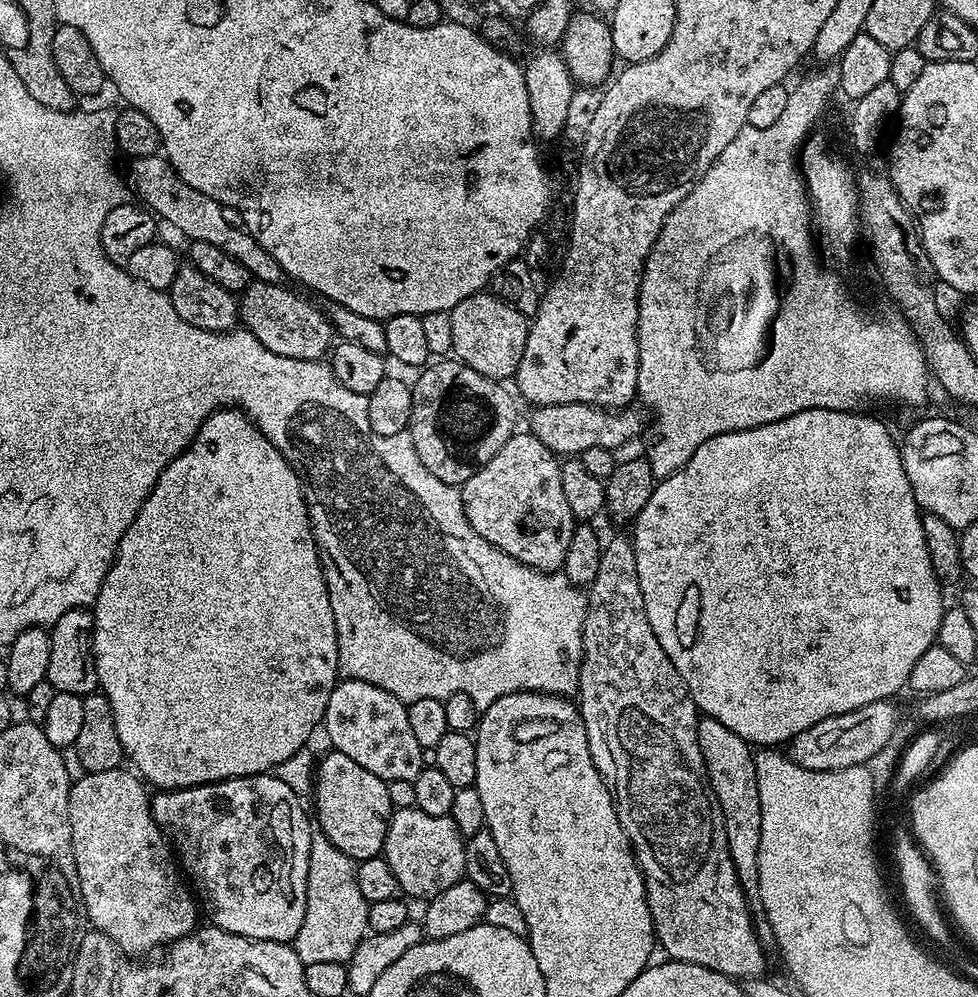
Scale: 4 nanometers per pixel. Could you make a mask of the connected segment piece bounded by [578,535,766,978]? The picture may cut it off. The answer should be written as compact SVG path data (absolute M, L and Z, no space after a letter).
M627 535L616 536L612 541L607 541L604 544L602 562L598 562L598 578L594 578L594 582L587 589L586 603L588 612L584 615L584 633L582 634L584 657L580 667L580 686L578 689L580 717L586 726L588 749L592 755L594 766L600 771L605 784L608 785L612 793L612 801L616 803L616 813L622 822L622 830L626 830L628 840L632 844L632 851L636 853L640 873L644 876L646 898L650 906L652 925L656 931L657 945L661 949L664 947L665 957L690 962L698 966L706 966L716 972L721 972L723 976L733 978L763 977L765 975L764 952L766 952L766 948L756 937L754 912L748 909L750 901L744 895L742 886L738 882L738 874L734 870L734 862L730 858L730 850L726 846L726 830L724 829L720 803L716 801L716 796L712 793L712 785L708 783L708 774L704 770L704 759L698 746L698 730L696 729L698 709L686 682L678 674L674 662L670 662L666 650L662 650L662 642L658 642L658 638L650 626L650 618L646 618L646 606L642 602L642 586L638 586L636 551Z

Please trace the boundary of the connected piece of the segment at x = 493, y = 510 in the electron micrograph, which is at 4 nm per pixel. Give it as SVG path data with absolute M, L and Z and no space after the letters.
M520 430L511 436L506 446L502 446L502 450L498 450L498 454L490 458L490 462L481 464L478 471L462 485L460 497L470 526L474 526L476 533L486 538L490 546L498 546L498 550L510 554L510 558L537 568L539 572L549 573L563 569L566 550L570 550L570 538L577 521L562 490L557 453L550 451L531 431Z

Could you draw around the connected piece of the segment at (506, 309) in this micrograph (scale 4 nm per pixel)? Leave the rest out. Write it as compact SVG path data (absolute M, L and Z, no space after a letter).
M491 291L476 292L470 298L458 302L451 310L450 330L454 334L452 352L470 370L478 370L491 380L501 382L515 377L518 362L522 362L522 350L526 350L529 317L519 312L517 305L501 300Z

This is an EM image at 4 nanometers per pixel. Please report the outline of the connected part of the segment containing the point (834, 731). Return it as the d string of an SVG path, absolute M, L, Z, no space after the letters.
M891 699L870 702L870 706L858 706L846 714L826 718L810 730L802 730L786 745L786 754L798 766L811 772L837 772L850 766L867 765L888 743L896 732L896 708Z

